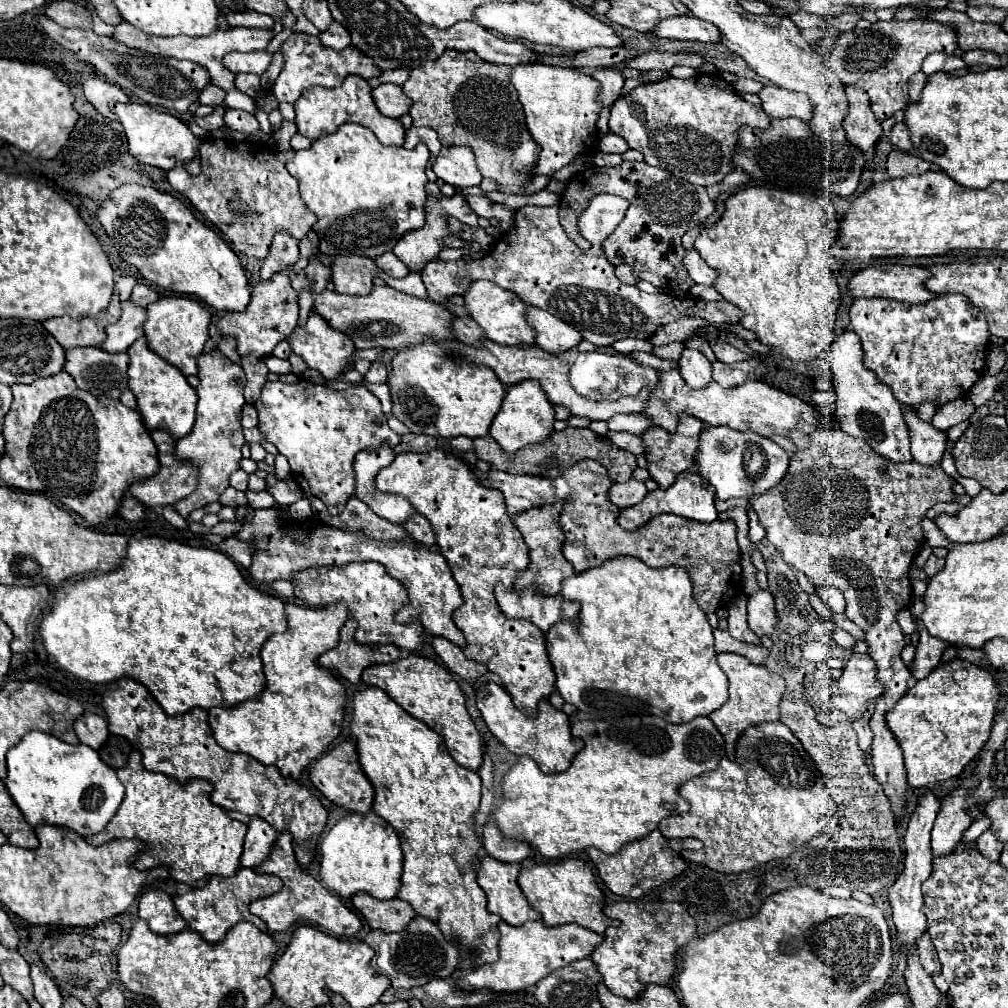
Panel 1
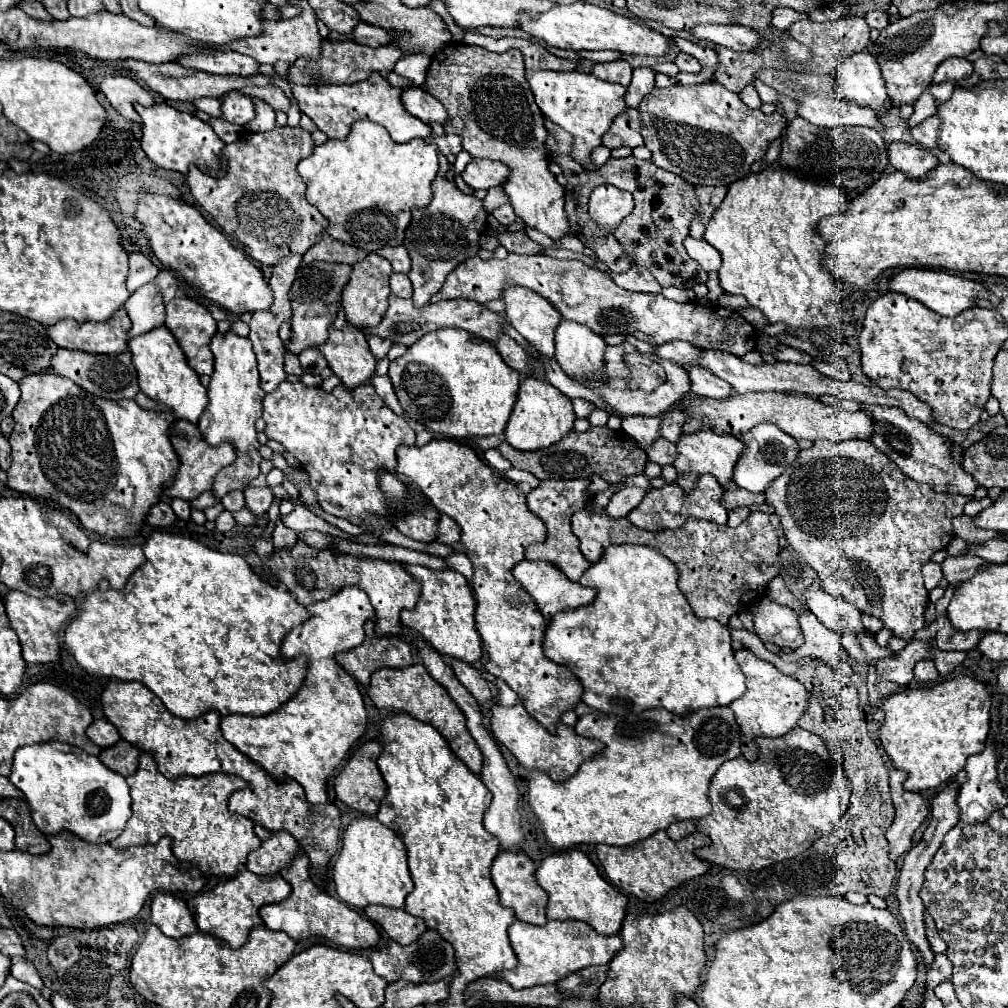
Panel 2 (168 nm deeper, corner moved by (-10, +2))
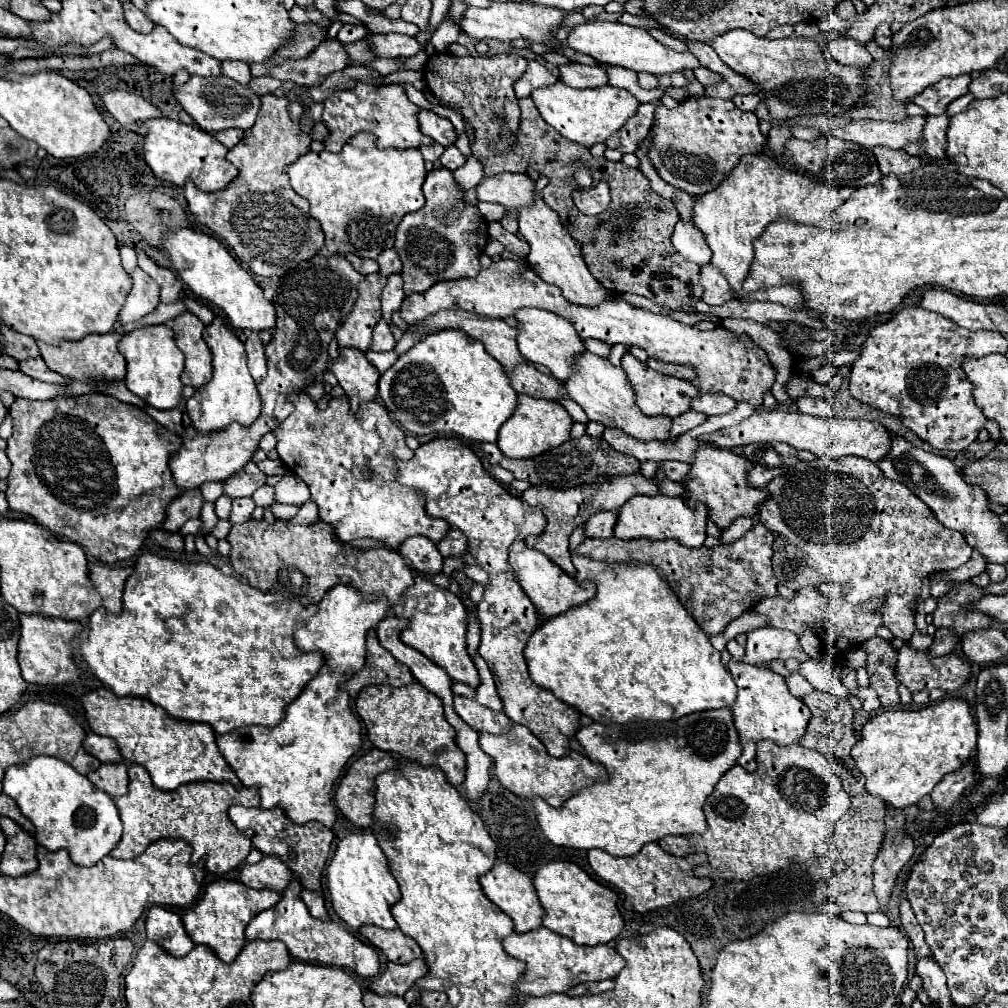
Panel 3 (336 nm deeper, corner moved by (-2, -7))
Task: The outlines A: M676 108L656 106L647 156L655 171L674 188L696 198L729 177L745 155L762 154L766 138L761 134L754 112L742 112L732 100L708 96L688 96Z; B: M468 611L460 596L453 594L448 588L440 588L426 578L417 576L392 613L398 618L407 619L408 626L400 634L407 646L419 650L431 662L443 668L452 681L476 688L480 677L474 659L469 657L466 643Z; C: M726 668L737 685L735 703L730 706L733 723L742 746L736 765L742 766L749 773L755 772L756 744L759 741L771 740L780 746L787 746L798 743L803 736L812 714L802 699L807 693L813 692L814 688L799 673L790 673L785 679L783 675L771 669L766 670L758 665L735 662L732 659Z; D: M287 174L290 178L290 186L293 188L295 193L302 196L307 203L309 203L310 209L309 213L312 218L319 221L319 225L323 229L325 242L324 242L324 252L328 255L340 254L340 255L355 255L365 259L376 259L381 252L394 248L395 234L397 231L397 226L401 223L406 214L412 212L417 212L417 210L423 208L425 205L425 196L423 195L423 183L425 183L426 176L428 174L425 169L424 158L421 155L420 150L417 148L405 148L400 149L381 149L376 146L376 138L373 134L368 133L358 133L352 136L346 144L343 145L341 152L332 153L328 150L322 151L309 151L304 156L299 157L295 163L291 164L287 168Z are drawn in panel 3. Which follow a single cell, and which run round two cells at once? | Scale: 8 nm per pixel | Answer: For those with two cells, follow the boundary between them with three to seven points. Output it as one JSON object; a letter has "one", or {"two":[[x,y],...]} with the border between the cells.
{"A":"one","B":"one","C":{"two":[[786,679],[787,688],[796,697],[801,699]]},"D":"one"}

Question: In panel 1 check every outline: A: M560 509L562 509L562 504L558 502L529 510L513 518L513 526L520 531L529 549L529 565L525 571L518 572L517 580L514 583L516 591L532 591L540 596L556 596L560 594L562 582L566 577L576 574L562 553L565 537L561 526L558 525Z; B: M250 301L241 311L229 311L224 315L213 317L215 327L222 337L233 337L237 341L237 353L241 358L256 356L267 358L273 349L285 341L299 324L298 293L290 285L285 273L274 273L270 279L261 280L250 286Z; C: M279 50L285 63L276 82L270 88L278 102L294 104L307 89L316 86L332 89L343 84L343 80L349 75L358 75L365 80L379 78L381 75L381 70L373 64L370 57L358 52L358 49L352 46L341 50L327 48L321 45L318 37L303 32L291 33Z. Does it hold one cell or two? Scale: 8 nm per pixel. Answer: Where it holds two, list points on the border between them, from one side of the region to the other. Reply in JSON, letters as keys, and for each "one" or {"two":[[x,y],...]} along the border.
{"A":"one","B":"one","C":"one"}

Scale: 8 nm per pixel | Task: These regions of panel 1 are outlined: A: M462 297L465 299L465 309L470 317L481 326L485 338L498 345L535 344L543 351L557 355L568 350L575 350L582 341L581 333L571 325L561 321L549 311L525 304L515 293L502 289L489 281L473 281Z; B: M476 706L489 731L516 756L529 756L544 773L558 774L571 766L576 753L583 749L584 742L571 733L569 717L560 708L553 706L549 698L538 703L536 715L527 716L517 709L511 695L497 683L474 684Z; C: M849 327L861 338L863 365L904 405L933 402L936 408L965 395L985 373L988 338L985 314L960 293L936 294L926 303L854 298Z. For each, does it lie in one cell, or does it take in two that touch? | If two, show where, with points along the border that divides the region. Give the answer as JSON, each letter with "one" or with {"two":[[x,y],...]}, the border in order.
{"A":{"two":[[526,304],[524,319],[534,332],[534,343]]},"B":"one","C":"one"}

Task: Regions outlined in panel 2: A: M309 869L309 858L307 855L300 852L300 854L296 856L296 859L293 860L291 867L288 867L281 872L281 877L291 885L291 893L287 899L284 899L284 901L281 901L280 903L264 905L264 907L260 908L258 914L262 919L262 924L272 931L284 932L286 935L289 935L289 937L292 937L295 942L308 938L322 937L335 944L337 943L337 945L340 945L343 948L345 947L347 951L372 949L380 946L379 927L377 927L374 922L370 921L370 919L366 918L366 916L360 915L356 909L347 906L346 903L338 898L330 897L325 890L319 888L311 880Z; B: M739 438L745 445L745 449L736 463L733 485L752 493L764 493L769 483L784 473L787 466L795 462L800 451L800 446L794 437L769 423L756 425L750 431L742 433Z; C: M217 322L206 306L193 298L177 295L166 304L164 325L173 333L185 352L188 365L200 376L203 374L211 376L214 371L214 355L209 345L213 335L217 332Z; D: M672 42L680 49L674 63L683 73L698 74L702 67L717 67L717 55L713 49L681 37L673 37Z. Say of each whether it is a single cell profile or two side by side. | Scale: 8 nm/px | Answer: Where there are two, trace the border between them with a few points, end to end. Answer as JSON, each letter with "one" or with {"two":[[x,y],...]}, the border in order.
{"A":"one","B":"one","C":"one","D":{"two":[[680,52],[684,51],[690,54],[702,66]]}}

